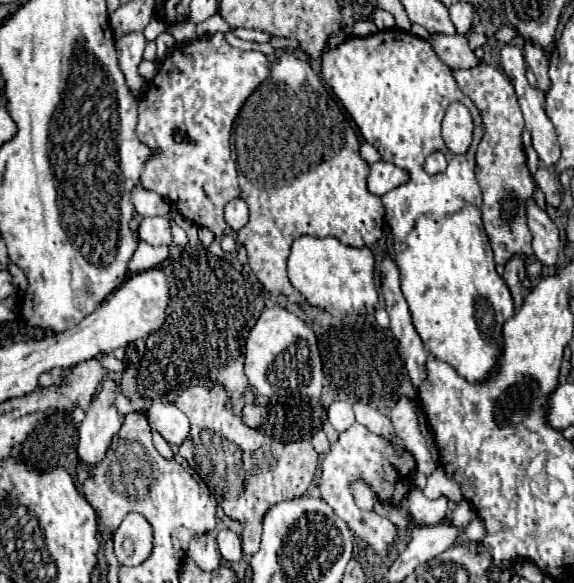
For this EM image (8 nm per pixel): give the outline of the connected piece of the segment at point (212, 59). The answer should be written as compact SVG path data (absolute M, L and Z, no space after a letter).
M215 33L213 37L201 37L191 43L175 47L169 57L161 63L159 73L149 83L145 97L139 101L139 123L137 135L143 143L153 149L159 149L159 155L147 161L141 183L145 189L151 189L165 197L175 211L179 211L185 219L193 221L199 227L207 227L215 233L215 237L223 237L227 229L223 219L223 207L227 201L241 195L237 183L237 167L231 159L231 127L247 97L269 77L269 61L261 51L241 51L231 47L223 33Z

